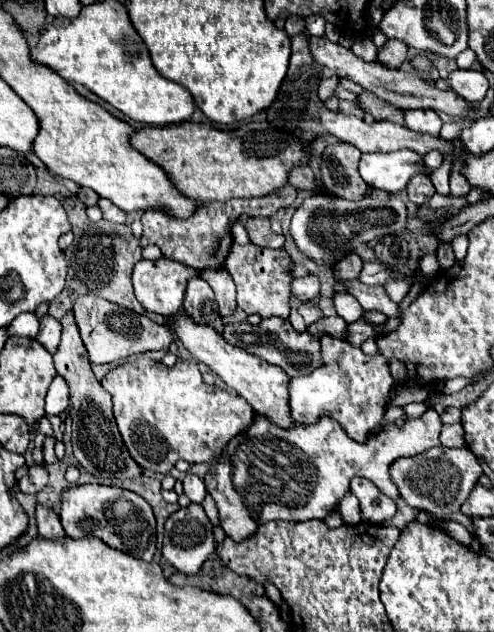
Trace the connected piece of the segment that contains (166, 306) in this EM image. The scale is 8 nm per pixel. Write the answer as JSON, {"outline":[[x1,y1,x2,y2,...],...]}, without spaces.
{"outline":[[166,257,158,259,158,261,138,261,138,265,134,265,134,273,132,273,132,283,134,283,134,293,136,299,152,313,158,313,162,317,172,317,180,311,182,307,182,299,186,293,186,283,190,277,196,277,198,269,190,269,188,265,182,265,178,261,170,261]]}

